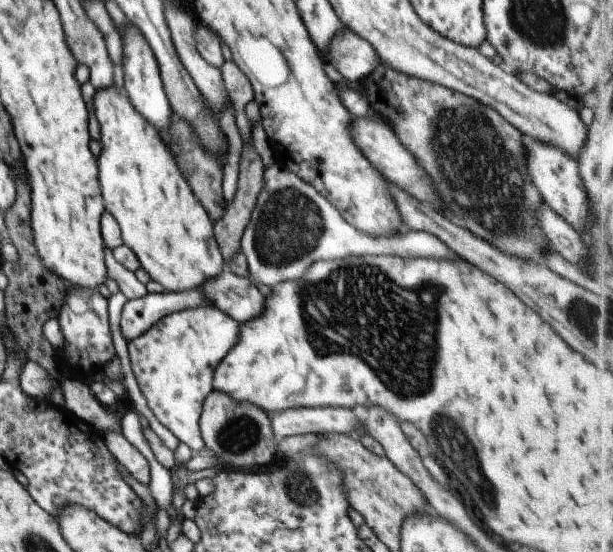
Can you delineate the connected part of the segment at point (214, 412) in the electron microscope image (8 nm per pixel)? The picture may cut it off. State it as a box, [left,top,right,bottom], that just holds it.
[199,391,279,467]

